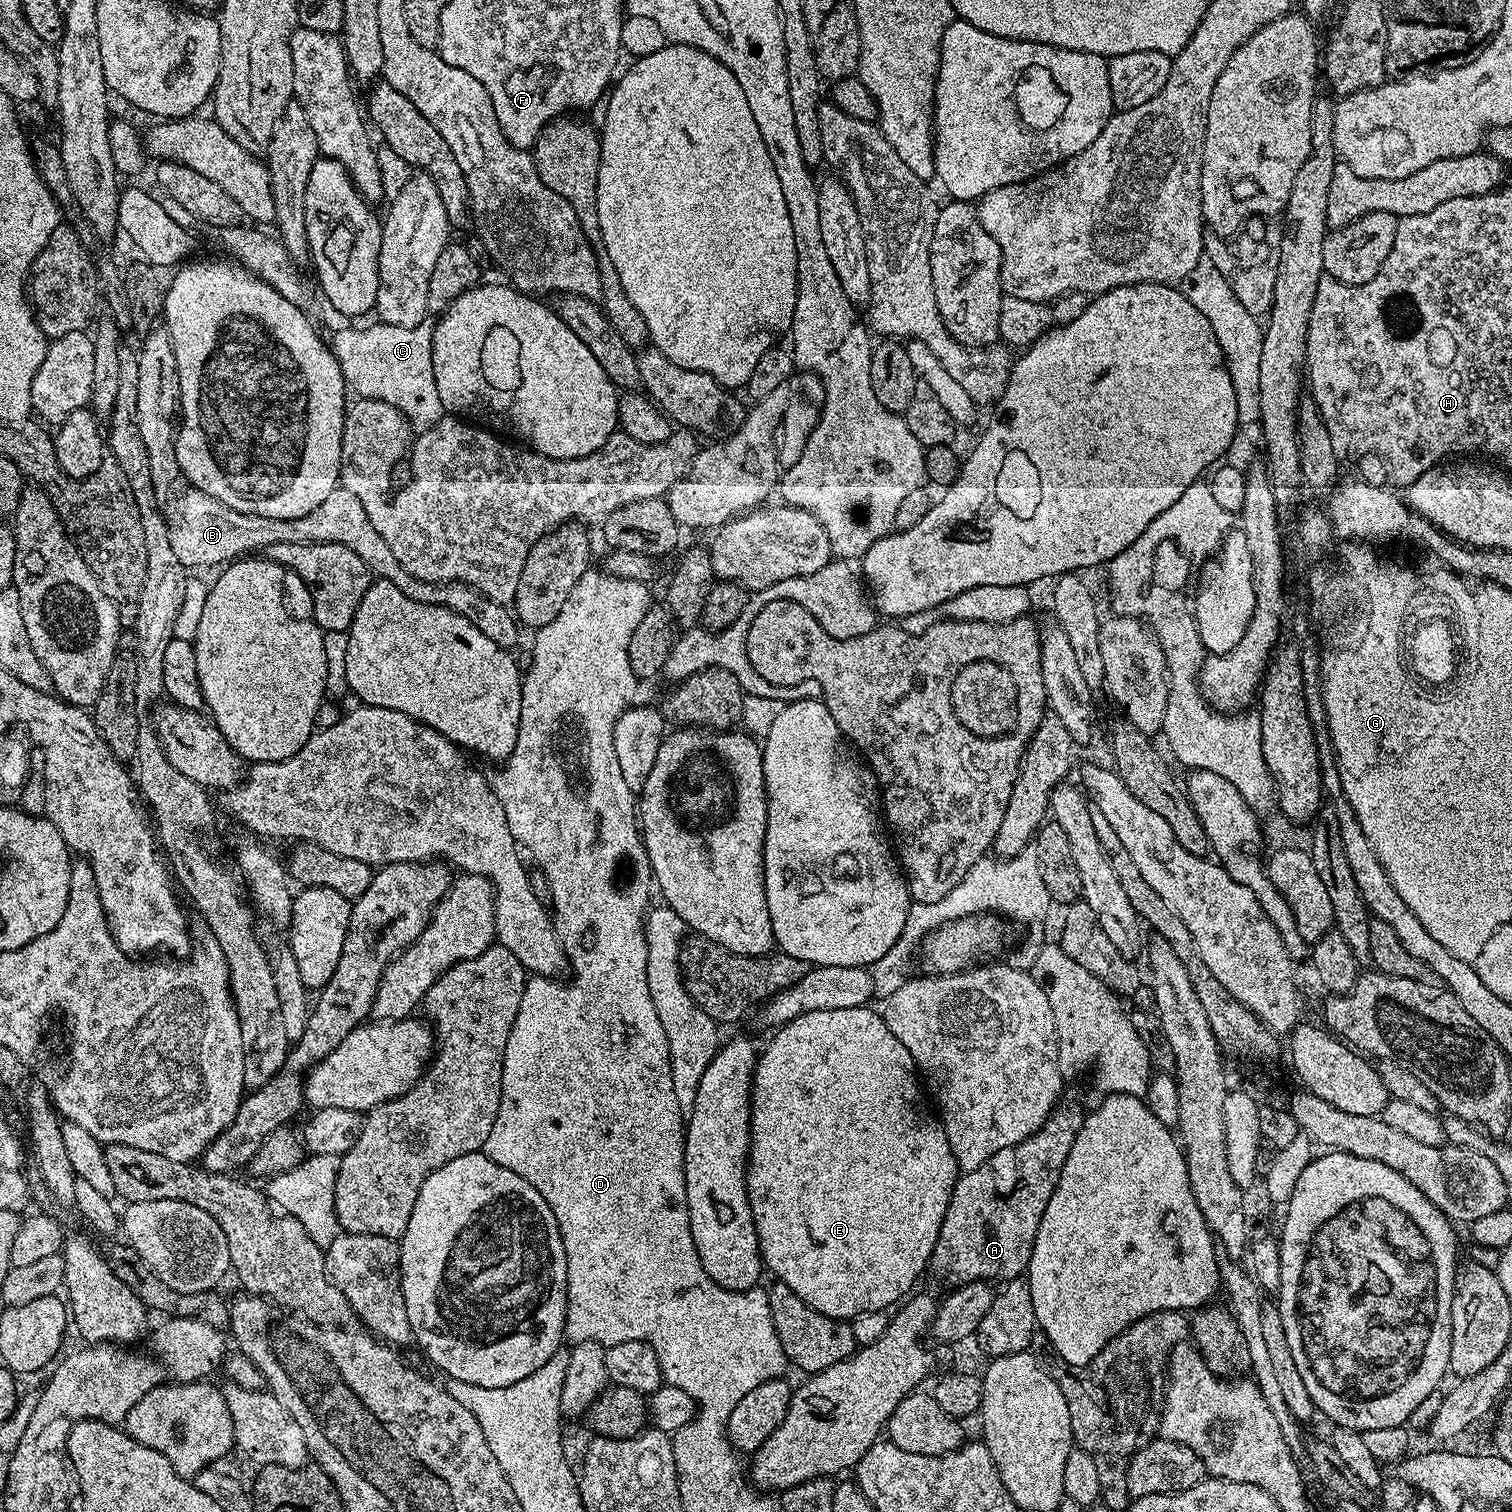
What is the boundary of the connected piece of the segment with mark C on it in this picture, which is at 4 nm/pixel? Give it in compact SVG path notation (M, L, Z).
M427 316L414 327L373 324L366 328L351 326L331 333L330 347L343 370L345 383L349 387L356 386L360 398L386 401L397 408L413 429L434 426L445 413L433 376L435 319Z

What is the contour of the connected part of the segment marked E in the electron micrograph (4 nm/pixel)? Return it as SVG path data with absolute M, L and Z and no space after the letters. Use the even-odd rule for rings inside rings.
M865 1006L863 1008L851 1008L850 1010L814 1010L810 1014L802 1014L790 1022L779 1025L773 1031L776 1033L773 1034L772 1041L759 1053L756 1071L752 1073L752 1141L748 1147L748 1201L760 1243L760 1259L764 1261L765 1269L769 1273L772 1271L779 1283L790 1286L790 1290L794 1290L794 1294L798 1294L798 1298L802 1298L802 1302L806 1302L806 1306L818 1310L818 1314L826 1314L835 1320L847 1320L849 1322L858 1314L882 1312L899 1305L917 1287L917 1285L915 1286L916 1279L929 1267L932 1251L938 1242L938 1234L942 1230L942 1222L946 1218L948 1203L958 1179L956 1159L950 1150L950 1142L944 1133L943 1123L937 1117L935 1120L934 1117L928 1116L928 1108L924 1105L925 1093L922 1091L922 1084L918 1079L918 1069L910 1050L906 1050L906 1046L902 1046L902 1042L898 1042L898 1038L894 1038L894 1034L890 1034L890 1026L886 1026L883 1015L879 1011L871 1012L870 1009L871 1007Z

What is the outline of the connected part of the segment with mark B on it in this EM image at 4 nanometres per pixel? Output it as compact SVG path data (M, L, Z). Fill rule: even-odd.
M176 486L171 489L171 492L173 492L172 497L168 500L168 508L166 504L166 519L168 521L170 547L174 549L178 562L182 562L182 566L186 570L193 570L192 568L212 568L215 564L224 566L233 560L247 557L249 554L261 553L270 546L278 546L278 542L337 544L338 546L346 546L350 550L354 550L354 554L358 554L358 558L362 558L362 562L366 562L366 566L373 577L394 582L394 586L398 586L398 590L402 590L402 594L406 594L406 598L414 598L414 602L426 602L434 606L449 608L466 618L470 618L470 622L474 622L474 626L478 626L478 630L482 630L482 634L486 634L486 638L490 638L490 642L494 642L503 648L515 649L515 644L520 640L520 632L522 633L521 625L518 623L515 615L505 605L486 598L481 592L465 584L434 584L430 581L422 581L420 578L410 574L402 566L402 563L394 558L393 551L382 540L382 535L374 530L370 518L367 517L366 510L363 509L362 502L350 490L344 487L337 486L325 498L322 506L317 506L315 510L310 510L310 514L302 514L302 518L262 518L260 514L242 514L242 510L234 510L234 506L226 506L226 502L218 502L218 498L210 498L202 490L191 486L180 487Z

